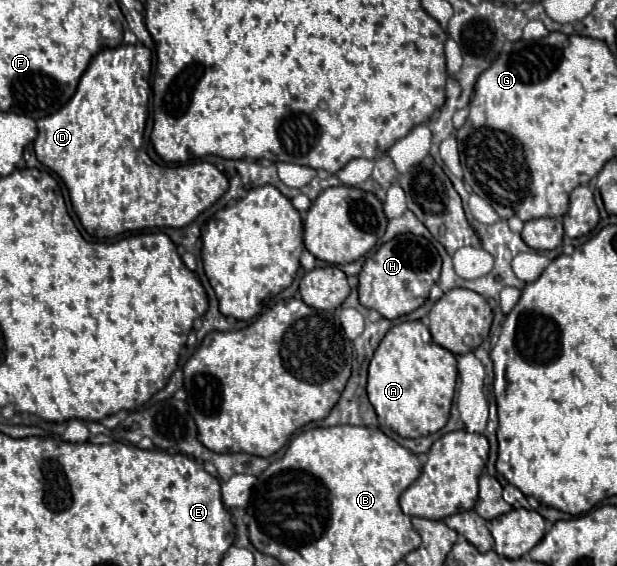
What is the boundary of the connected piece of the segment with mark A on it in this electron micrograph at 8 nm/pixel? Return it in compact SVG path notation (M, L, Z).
M405 320L389 328L379 342L367 378L367 396L379 422L403 438L419 438L447 424L457 384L455 354L435 344L421 320Z

